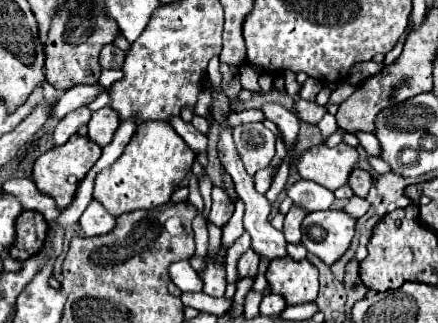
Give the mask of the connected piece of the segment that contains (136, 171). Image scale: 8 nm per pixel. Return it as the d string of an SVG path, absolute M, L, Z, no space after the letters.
M145 121L135 137L125 147L123 155L95 179L93 197L113 215L131 213L135 209L155 209L165 205L179 183L191 171L195 153L189 145L169 127L167 121Z

